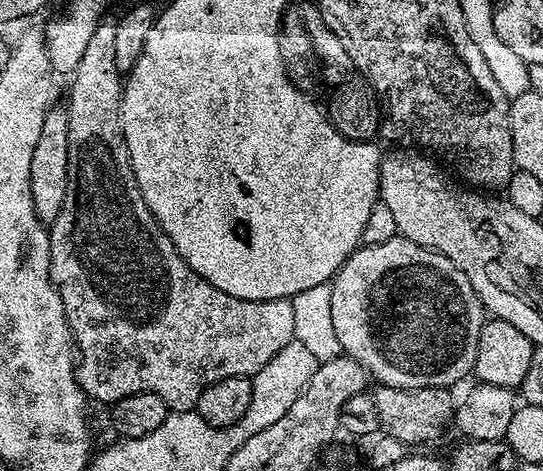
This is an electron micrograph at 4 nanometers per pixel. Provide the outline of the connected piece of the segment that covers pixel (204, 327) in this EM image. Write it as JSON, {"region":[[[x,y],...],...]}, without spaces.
{"region":[[[102,23],[91,35],[83,50],[83,59],[79,59],[76,69],[71,74],[73,82],[69,85],[69,150],[67,151],[67,199],[63,199],[63,211],[49,229],[49,274],[59,295],[63,299],[63,307],[67,315],[69,330],[73,332],[75,349],[79,356],[75,361],[77,382],[80,383],[86,398],[112,403],[119,399],[127,399],[127,395],[154,393],[163,399],[173,411],[189,411],[196,406],[199,395],[211,383],[219,383],[219,379],[232,377],[252,378],[254,373],[265,366],[287,343],[294,340],[295,331],[292,303],[289,299],[271,299],[270,301],[252,301],[251,299],[235,299],[235,295],[227,295],[219,291],[219,287],[211,287],[207,279],[203,279],[179,255],[179,251],[171,243],[171,239],[161,230],[161,224],[151,215],[147,203],[137,186],[133,168],[129,162],[127,139],[121,126],[121,91],[123,74],[115,67],[115,24]]]}

